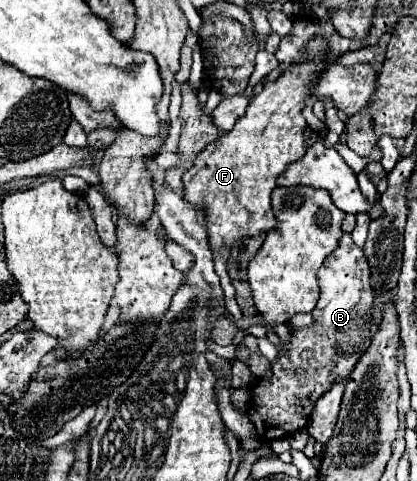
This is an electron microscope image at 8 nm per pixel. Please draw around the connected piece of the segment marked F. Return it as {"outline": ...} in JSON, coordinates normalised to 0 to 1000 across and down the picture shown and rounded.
{"outline":[[[753,77],[734,98],[734,119],[743,131],[700,135],[662,168],[638,173],[619,202],[600,210],[590,239],[566,252],[561,268],[542,277],[542,285],[494,301],[494,310],[470,326],[465,347],[436,368],[441,418],[489,447],[513,555],[537,601],[542,642],[561,665],[573,665],[580,651],[561,622],[561,593],[547,572],[552,518],[585,489],[614,493],[662,468],[647,430],[647,401],[686,347],[729,322],[729,268],[739,256],[724,243],[724,222],[729,206],[748,193],[748,177],[758,173],[767,148],[782,139],[772,131],[777,110],[782,89],[767,77]]]}

